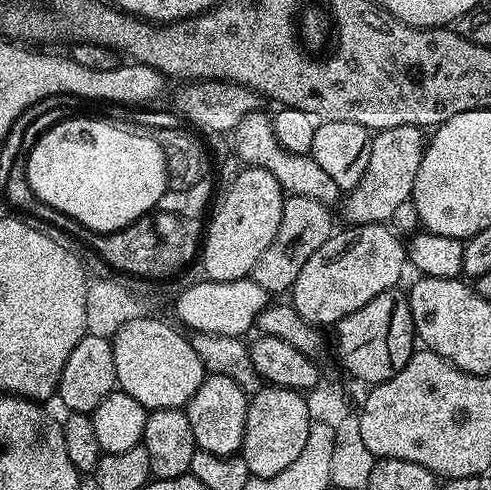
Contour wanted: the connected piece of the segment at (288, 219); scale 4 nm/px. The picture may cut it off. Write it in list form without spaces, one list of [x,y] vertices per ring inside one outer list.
[[[285,196],[282,207],[282,223],[278,223],[278,235],[274,235],[270,247],[262,251],[258,263],[254,263],[250,279],[262,287],[269,295],[287,294],[298,279],[298,271],[306,264],[306,259],[326,243],[326,239],[334,236],[332,229],[332,212],[329,206],[323,205],[318,199]]]

